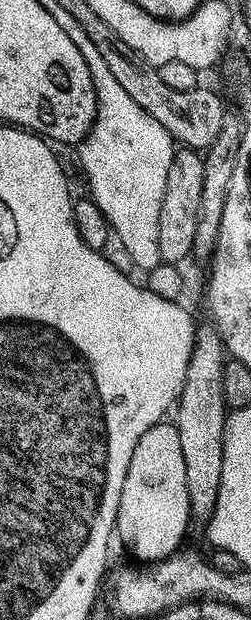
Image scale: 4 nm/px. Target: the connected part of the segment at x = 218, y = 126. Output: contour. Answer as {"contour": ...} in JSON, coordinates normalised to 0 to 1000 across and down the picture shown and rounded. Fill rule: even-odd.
{"contour":[[[426,48],[355,50],[355,68],[386,74],[386,87],[418,94],[418,106],[434,106],[434,115],[450,126],[466,126],[466,134],[498,144],[498,152],[578,177],[657,210],[681,218],[685,227],[761,240],[801,242],[809,234],[845,223],[865,223],[888,211],[888,161],[857,148],[837,148],[825,142],[693,142],[681,135],[649,131],[653,119],[629,108],[606,108],[570,97],[510,87],[486,76],[442,73],[450,58]]]}

